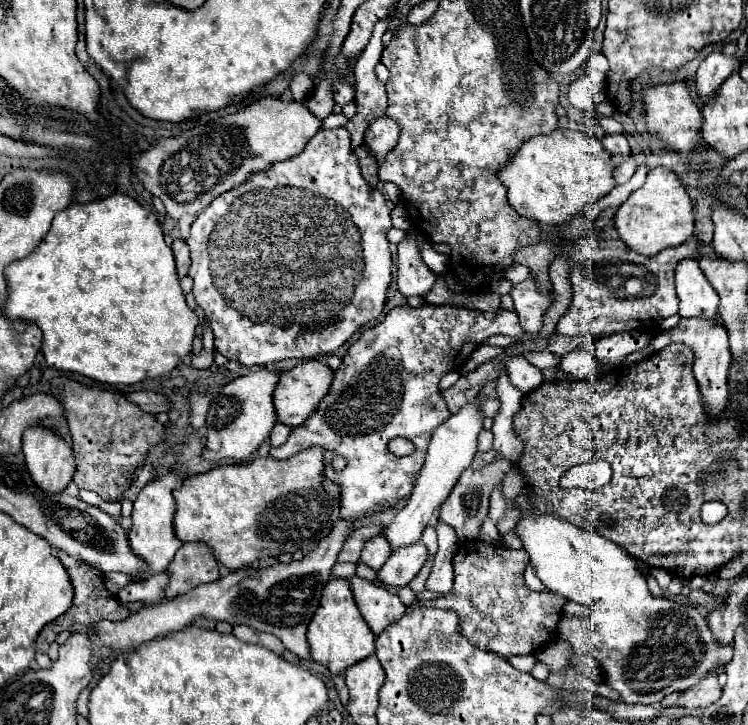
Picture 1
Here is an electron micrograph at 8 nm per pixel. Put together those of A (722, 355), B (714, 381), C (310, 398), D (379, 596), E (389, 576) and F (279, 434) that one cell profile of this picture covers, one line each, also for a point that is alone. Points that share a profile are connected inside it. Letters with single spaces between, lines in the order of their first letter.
A B
C
D
E
F

